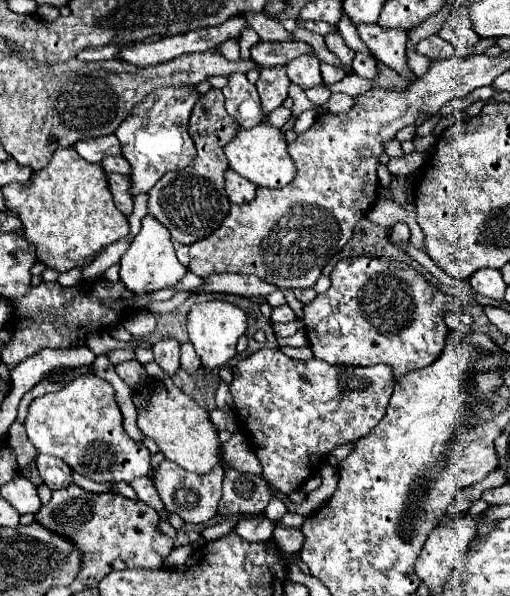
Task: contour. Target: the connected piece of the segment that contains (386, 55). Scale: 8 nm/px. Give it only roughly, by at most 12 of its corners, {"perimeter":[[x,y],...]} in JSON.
{"perimeter":[[359,24],[369,52],[403,78],[407,64],[407,32]]}

